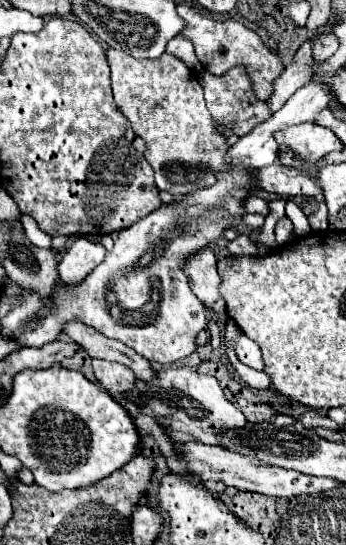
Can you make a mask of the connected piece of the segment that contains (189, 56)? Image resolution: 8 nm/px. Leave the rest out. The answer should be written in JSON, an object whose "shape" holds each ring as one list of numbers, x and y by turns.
{"shape":[[174,37,174,39,168,43,166,53,170,53,170,55,178,57,180,61,184,61,188,69,192,69,192,71,202,71,202,63,198,61,198,57,196,57,196,53,194,53,192,43,188,43,186,39]]}

